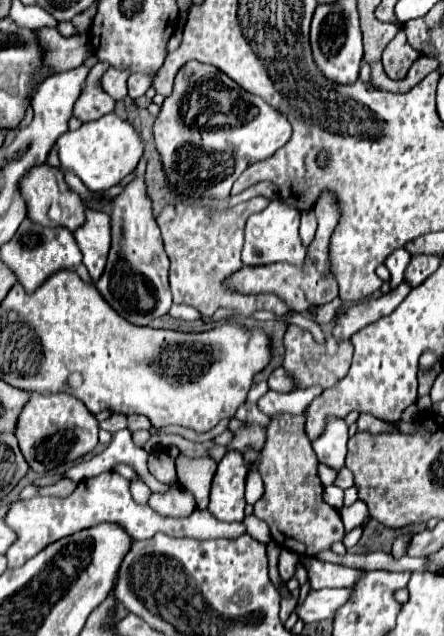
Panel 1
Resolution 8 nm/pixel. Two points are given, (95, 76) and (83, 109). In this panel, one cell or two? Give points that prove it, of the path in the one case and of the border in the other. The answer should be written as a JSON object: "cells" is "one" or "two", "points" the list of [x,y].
{"cells":"one","points":[[91,93]]}

